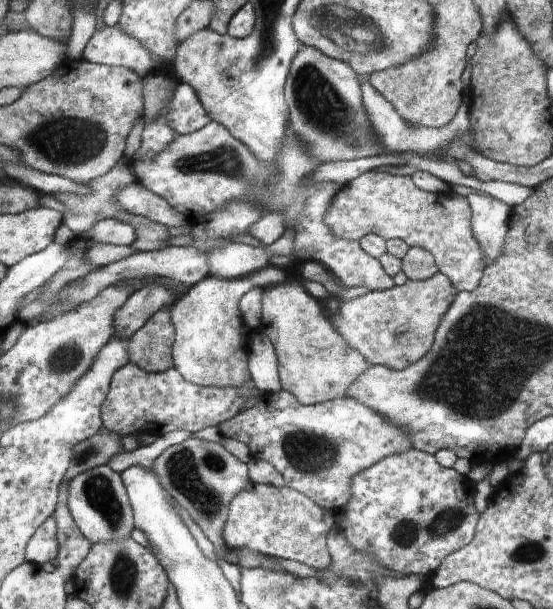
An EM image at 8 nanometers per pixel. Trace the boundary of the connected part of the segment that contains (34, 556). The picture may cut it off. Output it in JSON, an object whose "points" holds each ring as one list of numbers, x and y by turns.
{"points":[[56,516,50,517,49,521,34,535,27,550,27,558,30,562,46,564,50,560,56,560,58,540,58,521]]}

